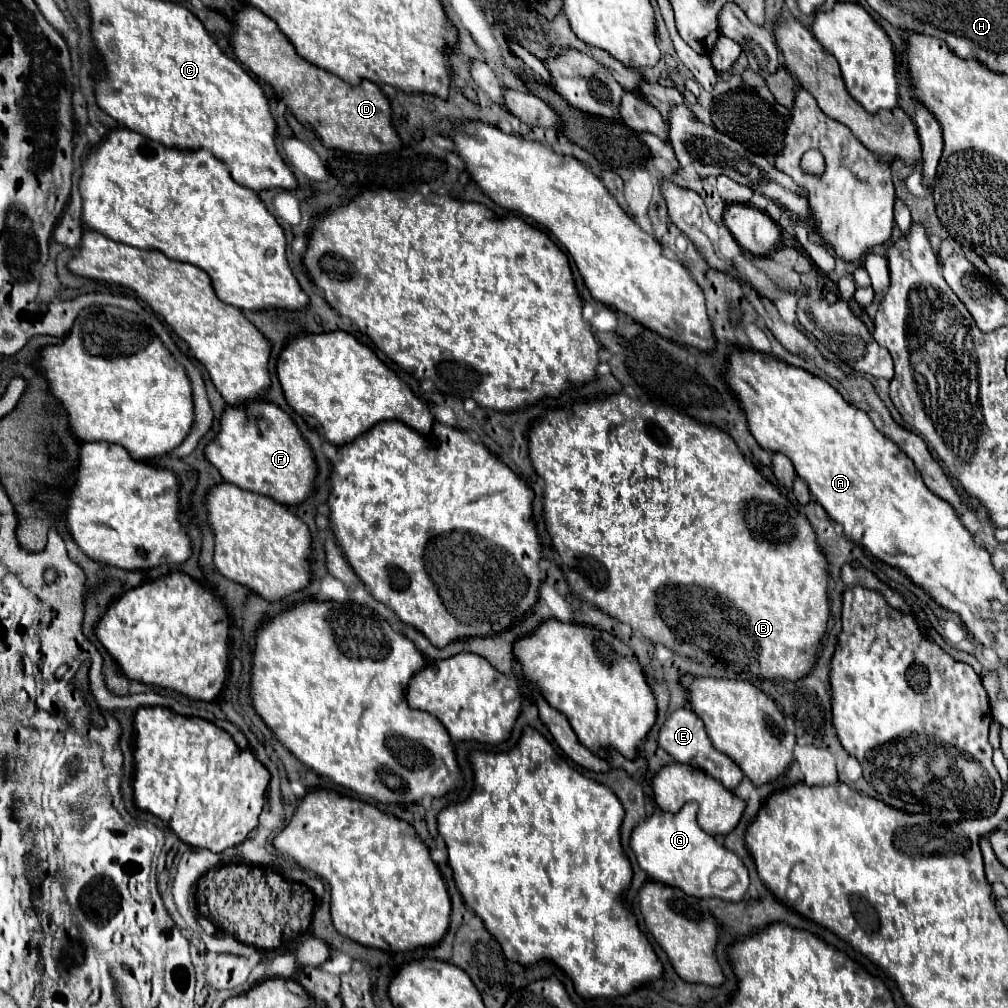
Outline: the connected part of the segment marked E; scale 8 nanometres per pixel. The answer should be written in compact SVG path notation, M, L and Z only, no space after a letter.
M686 707L678 709L678 711L672 711L666 719L666 723L660 727L658 731L658 745L668 751L678 763L684 763L684 765L690 765L690 767L696 767L708 775L712 775L716 781L720 781L726 789L734 791L736 785L740 785L740 781L744 779L744 773L742 769L730 759L726 757L724 753L716 751L706 735L706 729L702 725L702 721Z

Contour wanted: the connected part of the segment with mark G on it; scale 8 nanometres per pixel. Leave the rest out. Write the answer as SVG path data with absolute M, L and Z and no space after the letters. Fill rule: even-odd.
M696 803L684 805L678 813L656 811L640 821L632 831L630 849L634 851L640 869L646 871L650 879L678 887L680 891L694 897L720 897L724 901L740 901L750 885L744 863L696 825ZM716 869L734 871L737 882L726 890L713 887L710 885L710 877Z

